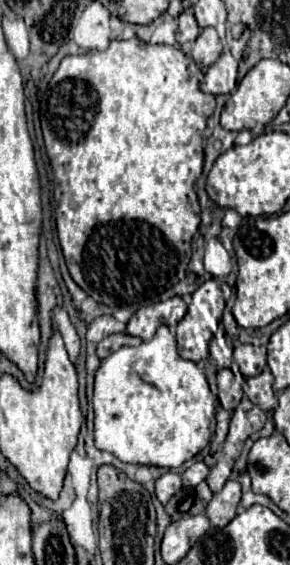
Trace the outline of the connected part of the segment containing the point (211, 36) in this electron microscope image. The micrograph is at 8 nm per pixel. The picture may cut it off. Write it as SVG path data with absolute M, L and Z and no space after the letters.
M214 27L202 29L192 47L194 61L208 67L208 65L212 65L212 61L216 61L220 57L220 53L222 53L222 41L220 41L216 29Z

